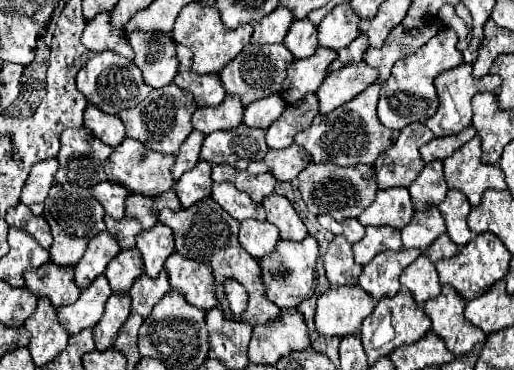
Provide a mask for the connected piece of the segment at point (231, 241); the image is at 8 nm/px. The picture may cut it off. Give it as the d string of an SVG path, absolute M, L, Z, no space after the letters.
M211 197L181 209L177 213L173 213L171 209L163 209L159 215L159 221L167 227L173 229L175 235L175 251L181 253L187 259L199 261L199 263L207 263L213 269L213 279L215 279L216 296L219 302L219 308L227 315L229 311L228 301L225 301L223 295L223 281L227 277L237 279L249 293L249 307L243 315L243 319L247 323L251 323L253 327L269 323L271 319L279 319L281 307L275 307L275 303L271 303L269 299L265 299L265 287L263 287L263 275L259 271L259 261L255 257L251 257L237 241L237 231L239 231L239 221L235 221L229 213L225 213Z

